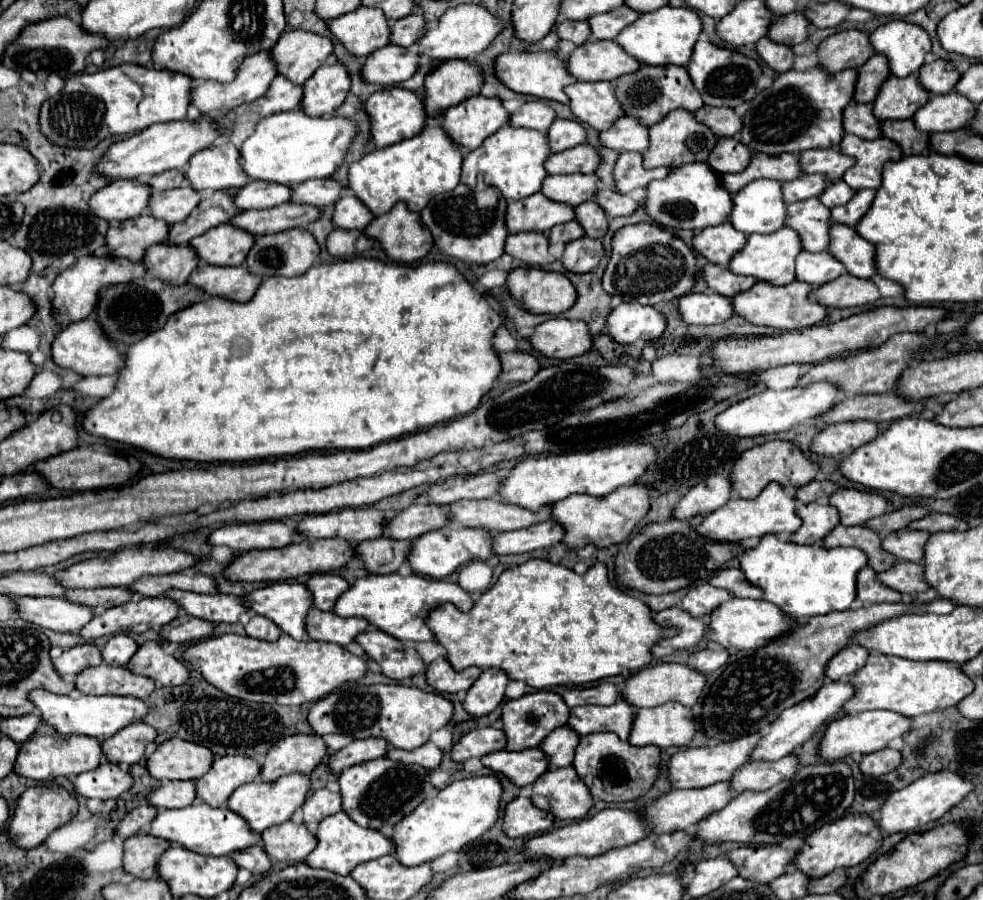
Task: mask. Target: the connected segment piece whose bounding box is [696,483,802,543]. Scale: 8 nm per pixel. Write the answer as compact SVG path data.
M768 483L756 499L730 499L724 507L704 517L702 525L696 529L700 535L714 541L740 543L742 539L762 537L768 533L794 533L802 525L802 519L796 513L796 499L780 483Z

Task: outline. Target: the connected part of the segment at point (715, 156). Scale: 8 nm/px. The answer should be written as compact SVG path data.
M722 137L718 139L718 143L714 145L714 149L708 155L708 165L712 171L716 171L718 175L724 173L738 173L742 171L748 161L750 161L752 151L746 149L740 141L736 141L734 137Z

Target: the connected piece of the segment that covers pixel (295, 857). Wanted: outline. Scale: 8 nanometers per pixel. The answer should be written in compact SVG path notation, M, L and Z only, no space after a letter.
M292 821L262 831L262 841L274 861L304 861L318 843L316 835L304 823L296 825Z

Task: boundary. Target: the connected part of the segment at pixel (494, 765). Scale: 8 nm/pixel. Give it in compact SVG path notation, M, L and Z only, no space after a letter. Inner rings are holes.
M528 747L522 751L494 751L482 757L482 763L492 771L502 771L512 783L516 785L530 785L534 783L544 771L548 771L548 755L542 753L540 747Z

